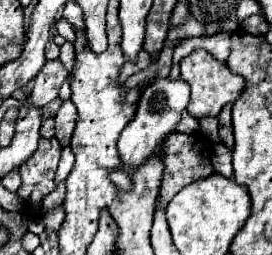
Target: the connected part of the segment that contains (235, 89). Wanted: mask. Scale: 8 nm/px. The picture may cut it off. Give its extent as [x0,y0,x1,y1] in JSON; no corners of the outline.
[180,50,244,118]

